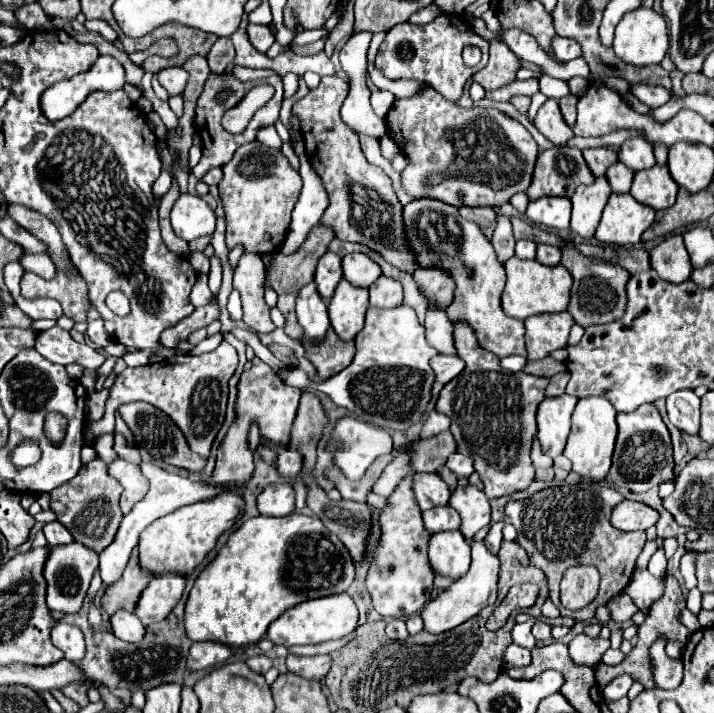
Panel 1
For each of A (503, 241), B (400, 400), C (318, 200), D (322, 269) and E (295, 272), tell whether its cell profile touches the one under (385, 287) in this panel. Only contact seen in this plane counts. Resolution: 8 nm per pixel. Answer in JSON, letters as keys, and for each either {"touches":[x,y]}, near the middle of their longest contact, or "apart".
{"A":"apart","B":{"touches":[385,308]},"C":"apart","D":"apart","E":"apart"}

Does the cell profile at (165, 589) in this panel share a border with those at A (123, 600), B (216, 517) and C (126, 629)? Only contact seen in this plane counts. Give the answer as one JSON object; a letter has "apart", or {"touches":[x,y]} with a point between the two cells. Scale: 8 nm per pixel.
{"A":{"touches":[141,594]},"B":{"touches":[168,573]},"C":{"touches":[139,619]}}

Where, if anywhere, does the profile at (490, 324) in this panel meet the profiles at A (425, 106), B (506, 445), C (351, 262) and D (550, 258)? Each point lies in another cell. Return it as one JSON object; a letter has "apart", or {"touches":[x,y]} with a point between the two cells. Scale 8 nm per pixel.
{"A":{"touches":[424,197]},"B":{"touches":[476,339]},"C":"apart","D":"apart"}

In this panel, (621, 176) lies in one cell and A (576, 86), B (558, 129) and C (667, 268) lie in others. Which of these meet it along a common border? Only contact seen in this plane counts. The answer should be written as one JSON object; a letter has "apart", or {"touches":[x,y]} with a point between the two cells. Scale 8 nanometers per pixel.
{"A":"apart","B":"apart","C":"apart"}

